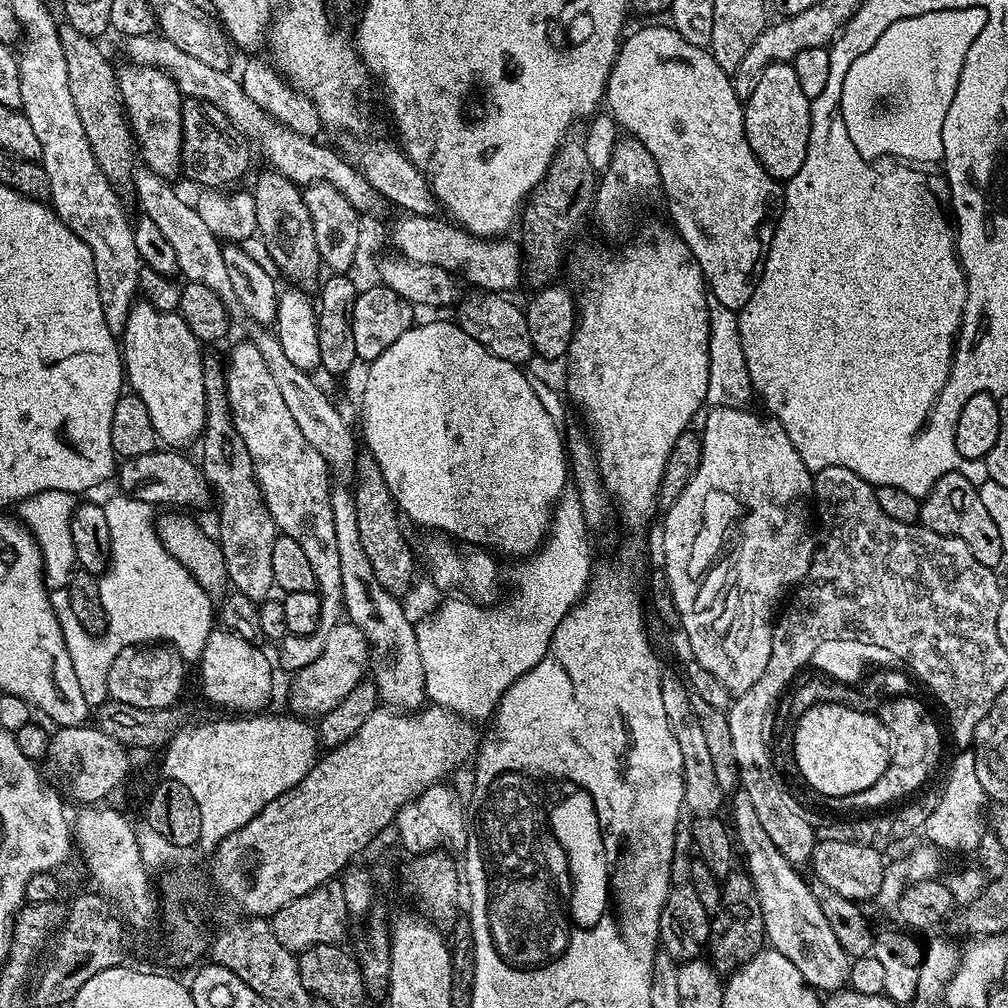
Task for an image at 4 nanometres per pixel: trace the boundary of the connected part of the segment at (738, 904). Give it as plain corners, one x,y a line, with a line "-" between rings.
733,869
722,884
720,909
711,917
706,947
710,963
717,972
731,974
737,972
746,962
750,962
750,958
764,951
765,947
762,906
756,888
745,869

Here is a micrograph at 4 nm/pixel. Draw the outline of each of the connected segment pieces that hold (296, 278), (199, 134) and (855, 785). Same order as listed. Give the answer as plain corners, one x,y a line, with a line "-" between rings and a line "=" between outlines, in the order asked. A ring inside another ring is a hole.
267,170
256,180
256,188
251,189
253,200
257,208
257,228
259,239
264,239
264,248
268,251
270,259
276,263
275,271
284,272
284,276
296,286
307,286
306,284
315,285
317,283
316,275
322,272
320,255
318,254
318,242
314,242
314,222
310,222
310,210
306,210
306,202
301,185
275,170
=
200,102
192,107
187,109
182,120
184,145
180,155
183,175
186,174
190,179
197,180
202,184
200,186
234,183
239,176
247,174
248,163
252,160
253,149
250,147
248,137
233,126
227,114
218,110
218,106
=
845,702
819,703
810,706
795,721
796,733
792,736
791,754
795,771
820,795
846,796
874,785
892,762
890,730
879,715
851,708

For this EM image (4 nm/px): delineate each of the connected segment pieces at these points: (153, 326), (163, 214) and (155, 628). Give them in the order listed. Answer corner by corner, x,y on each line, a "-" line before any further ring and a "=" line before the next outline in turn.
147,302
133,303
122,333
126,384
142,398
150,422
154,422
157,441
165,445
182,446
203,433
208,399
204,397
206,359
200,348
202,341
186,326
179,312
154,310
=
137,167
133,171
132,184
134,196
137,196
142,209
141,213
152,222
162,234
169,239
169,243
177,255
179,273
189,283
209,286
221,299
222,304
227,308
229,317
233,320
244,320
247,312
242,302
239,301
238,292
231,285
230,274
227,273
225,259
222,257
222,242
205,225
205,221
193,203
188,203
179,196
171,185
172,182
163,176
156,175
149,168
=
128,494
119,495
103,501
108,546
107,564
98,576
98,598
104,611
104,643
97,642
92,637
95,635
80,625
64,628
64,645
71,666
90,706
99,706
109,697
108,674
113,653
132,645
163,642
174,648
183,661
196,662
214,629
213,597
163,548
152,516
153,505

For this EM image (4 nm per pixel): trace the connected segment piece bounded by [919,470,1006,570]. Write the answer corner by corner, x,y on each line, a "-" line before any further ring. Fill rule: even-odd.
960,470
947,472
942,474
942,478
938,478
938,482
934,482
927,496
920,500
919,523
938,534
962,538
962,542
970,546
970,554
974,554
974,558
978,558
982,566
993,570
999,569
1000,559
1005,559
1006,553
998,527
990,518
986,507
982,506
977,485
972,485
962,473

